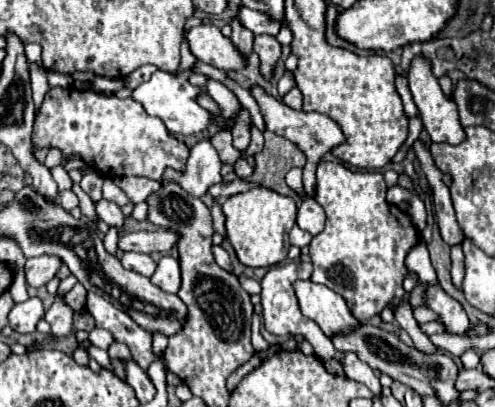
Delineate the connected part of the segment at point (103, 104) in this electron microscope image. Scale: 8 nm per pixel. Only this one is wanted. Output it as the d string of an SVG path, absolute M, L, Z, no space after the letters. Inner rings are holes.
M54 87L46 93L42 109L34 123L32 133L34 147L60 147L64 155L80 157L86 165L96 169L102 175L108 177L124 177L124 175L136 175L136 177L148 177L154 181L162 181L164 171L168 167L176 171L186 171L186 161L190 155L190 149L184 141L176 139L160 119L150 117L140 103L136 103L132 97L118 99L116 95L104 95L96 93L92 89L74 89L74 87Z

